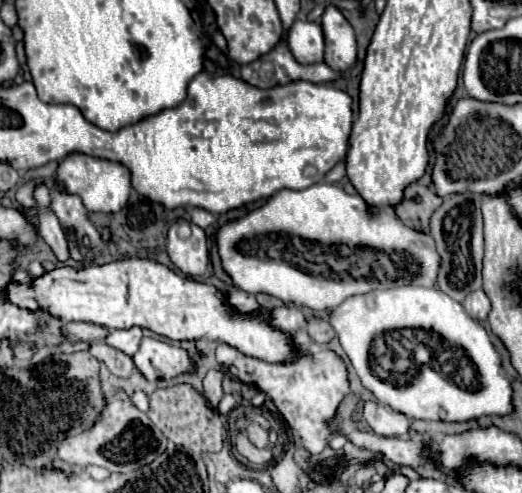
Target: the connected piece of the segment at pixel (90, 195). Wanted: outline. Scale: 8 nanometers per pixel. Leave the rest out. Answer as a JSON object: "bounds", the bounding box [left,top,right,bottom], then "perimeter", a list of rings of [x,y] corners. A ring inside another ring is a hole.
{"bounds":[57,153,131,213],"perimeter":[[[73,153],[65,157],[57,169],[57,179],[63,185],[63,191],[77,193],[83,199],[87,211],[101,211],[101,213],[117,213],[125,207],[131,195],[131,171],[107,159],[95,159],[83,153]]]}

